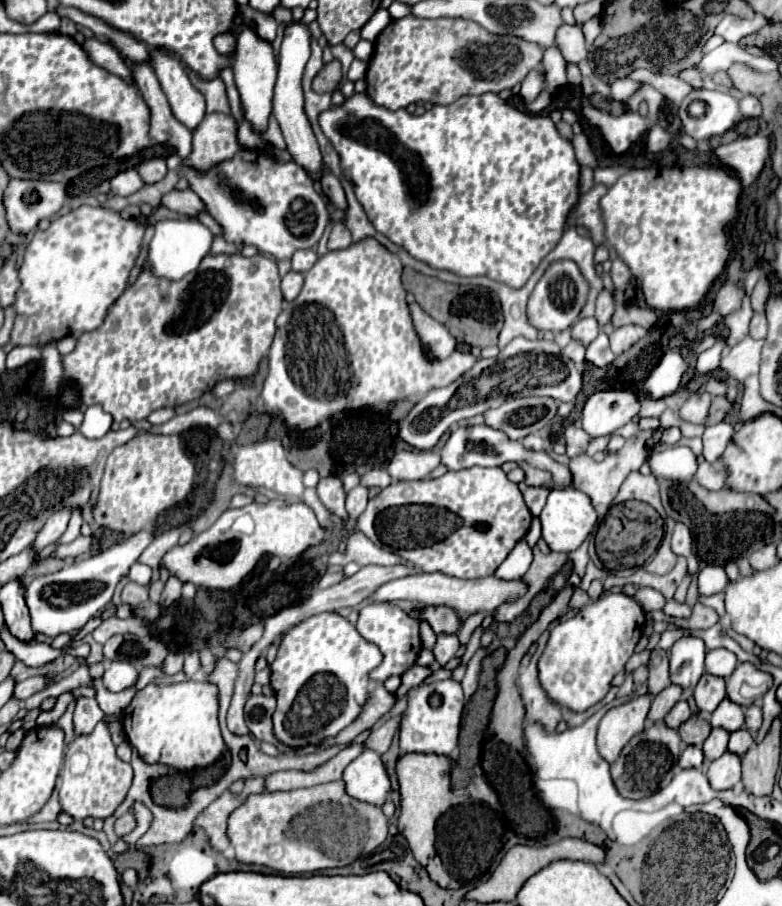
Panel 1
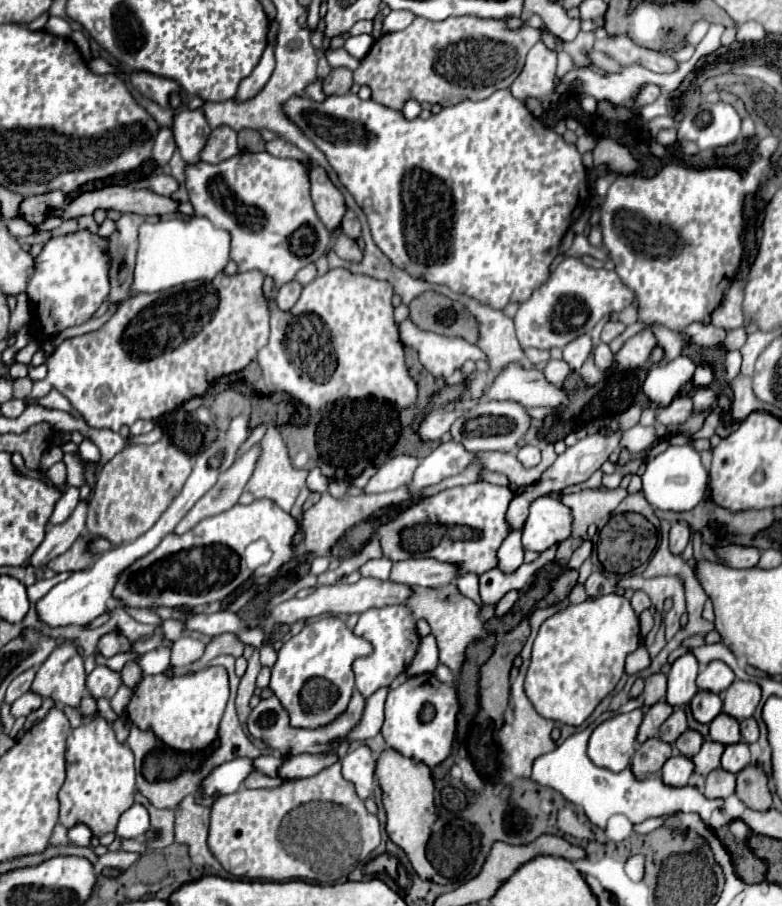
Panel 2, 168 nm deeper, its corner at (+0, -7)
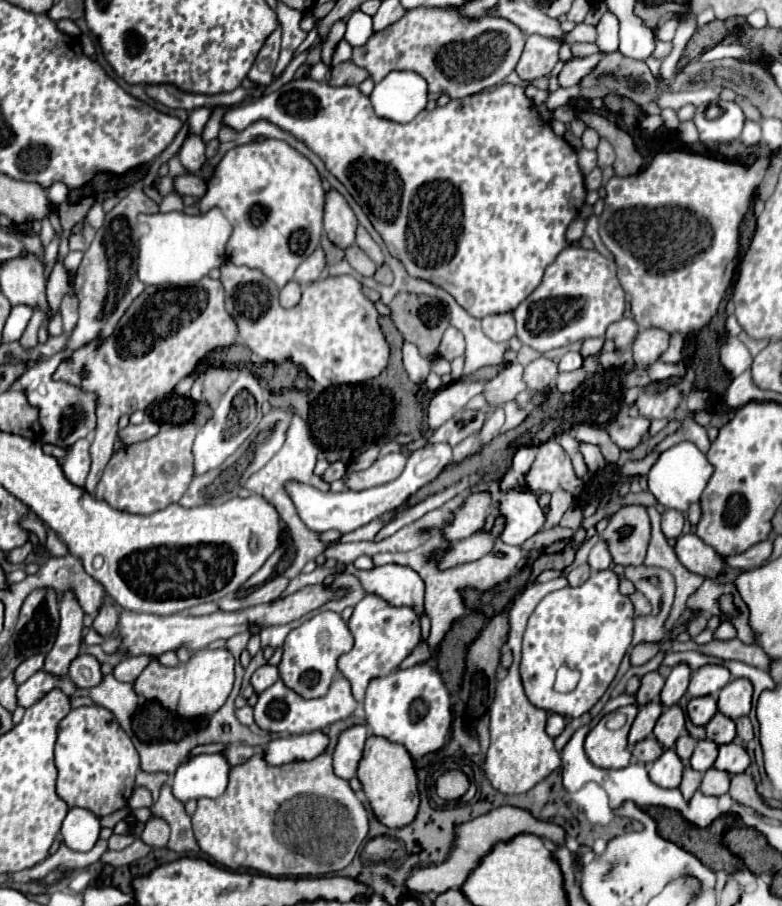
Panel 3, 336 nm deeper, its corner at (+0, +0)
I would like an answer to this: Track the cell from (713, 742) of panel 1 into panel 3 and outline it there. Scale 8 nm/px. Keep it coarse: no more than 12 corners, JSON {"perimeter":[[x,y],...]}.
{"perimeter":[[699,740],[689,764],[707,772],[717,758],[717,744]]}

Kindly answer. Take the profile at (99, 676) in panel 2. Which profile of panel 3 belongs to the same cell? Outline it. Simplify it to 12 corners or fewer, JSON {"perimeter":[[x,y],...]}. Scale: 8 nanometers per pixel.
{"perimeter":[[79,654],[69,666],[77,688],[101,682],[99,660]]}

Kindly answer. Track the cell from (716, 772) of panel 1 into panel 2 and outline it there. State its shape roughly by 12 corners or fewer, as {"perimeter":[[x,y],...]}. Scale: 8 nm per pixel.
{"perimeter":[[723,767],[707,775],[709,799],[735,793],[735,775]]}

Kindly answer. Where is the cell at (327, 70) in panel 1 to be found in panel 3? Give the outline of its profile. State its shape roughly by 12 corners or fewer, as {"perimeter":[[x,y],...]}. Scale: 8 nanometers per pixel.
{"perimeter":[[341,62],[331,72],[331,86],[359,86],[369,78],[365,68]]}

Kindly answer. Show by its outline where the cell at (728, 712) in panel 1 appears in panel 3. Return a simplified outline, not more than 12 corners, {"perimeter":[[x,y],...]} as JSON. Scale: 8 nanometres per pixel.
{"perimeter":[[719,714],[709,720],[707,738],[719,746],[735,740],[735,722]]}

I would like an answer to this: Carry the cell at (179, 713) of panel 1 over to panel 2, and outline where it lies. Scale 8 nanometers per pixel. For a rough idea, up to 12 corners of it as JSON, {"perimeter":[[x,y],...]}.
{"perimeter":[[223,667],[147,675],[127,719],[173,751],[217,739]]}

